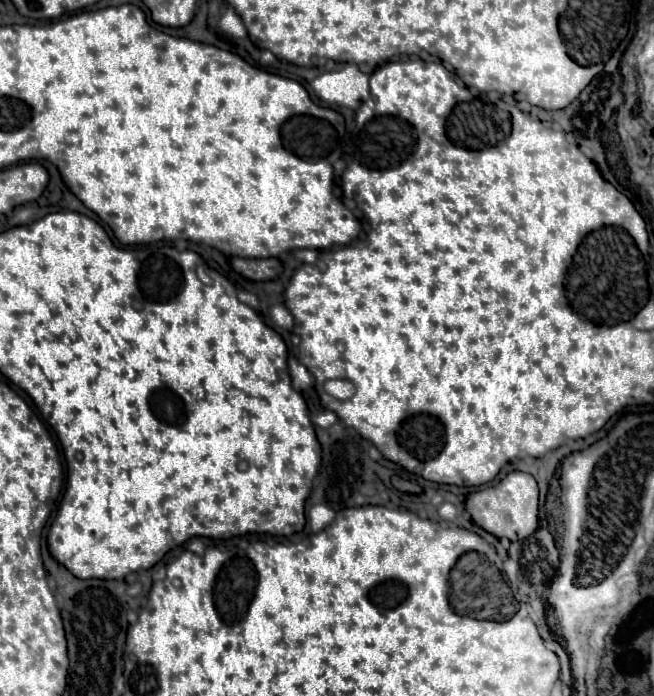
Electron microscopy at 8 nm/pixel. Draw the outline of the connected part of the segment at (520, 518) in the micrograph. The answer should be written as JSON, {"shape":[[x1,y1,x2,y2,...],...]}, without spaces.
{"shape":[[511,471,505,475,499,485,475,491,467,497,465,509,471,515,471,519,483,527,485,531,493,533,499,539,509,539,509,541,519,541,529,537,539,523,539,487,533,475,523,473,523,471]]}

